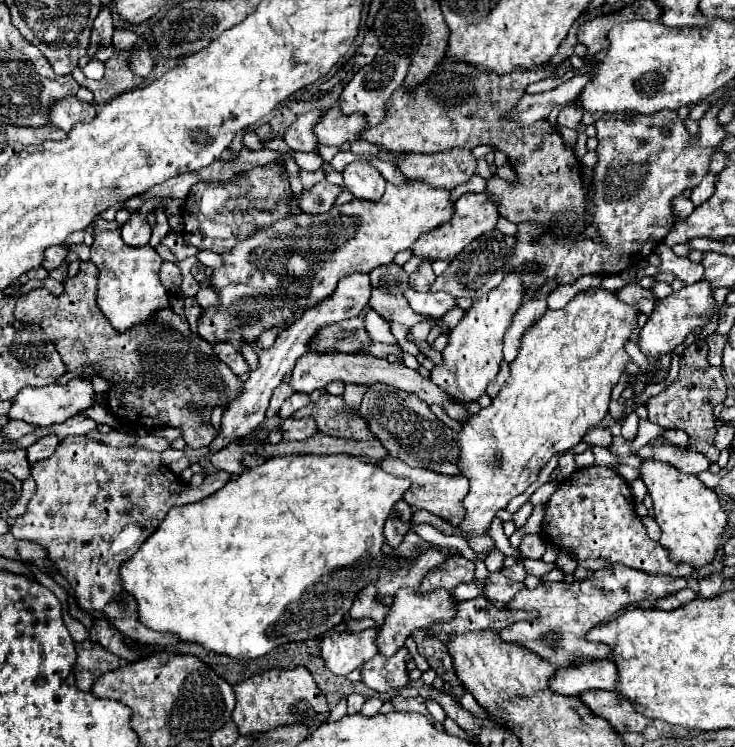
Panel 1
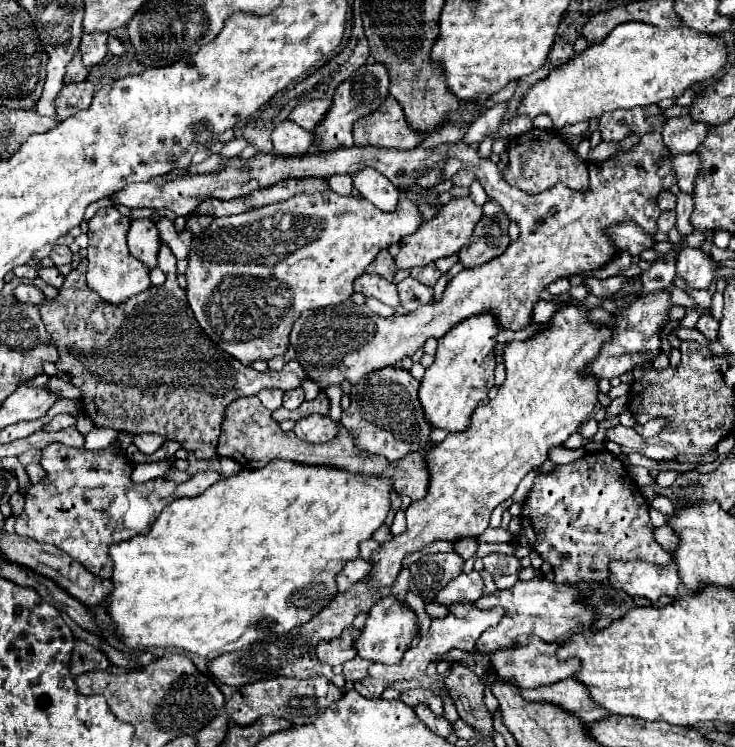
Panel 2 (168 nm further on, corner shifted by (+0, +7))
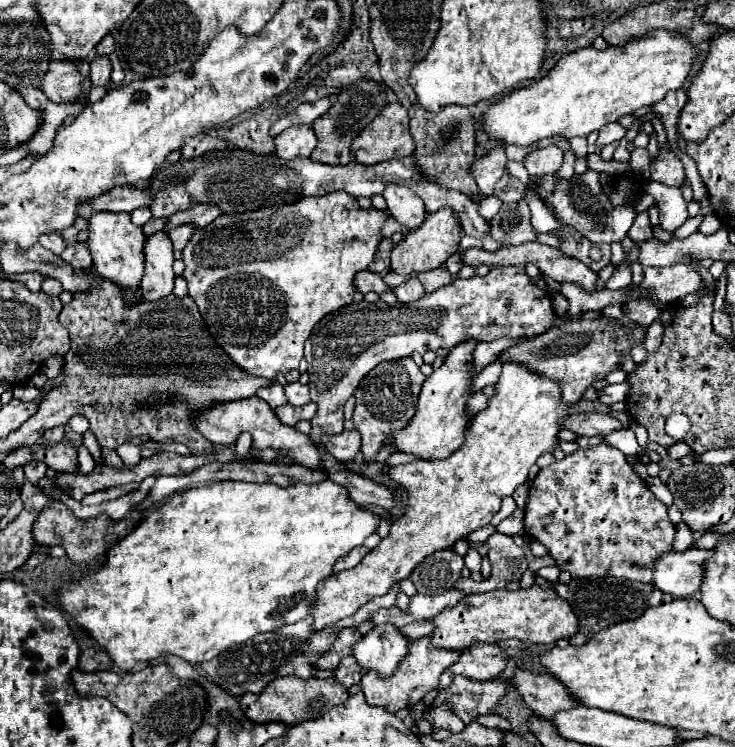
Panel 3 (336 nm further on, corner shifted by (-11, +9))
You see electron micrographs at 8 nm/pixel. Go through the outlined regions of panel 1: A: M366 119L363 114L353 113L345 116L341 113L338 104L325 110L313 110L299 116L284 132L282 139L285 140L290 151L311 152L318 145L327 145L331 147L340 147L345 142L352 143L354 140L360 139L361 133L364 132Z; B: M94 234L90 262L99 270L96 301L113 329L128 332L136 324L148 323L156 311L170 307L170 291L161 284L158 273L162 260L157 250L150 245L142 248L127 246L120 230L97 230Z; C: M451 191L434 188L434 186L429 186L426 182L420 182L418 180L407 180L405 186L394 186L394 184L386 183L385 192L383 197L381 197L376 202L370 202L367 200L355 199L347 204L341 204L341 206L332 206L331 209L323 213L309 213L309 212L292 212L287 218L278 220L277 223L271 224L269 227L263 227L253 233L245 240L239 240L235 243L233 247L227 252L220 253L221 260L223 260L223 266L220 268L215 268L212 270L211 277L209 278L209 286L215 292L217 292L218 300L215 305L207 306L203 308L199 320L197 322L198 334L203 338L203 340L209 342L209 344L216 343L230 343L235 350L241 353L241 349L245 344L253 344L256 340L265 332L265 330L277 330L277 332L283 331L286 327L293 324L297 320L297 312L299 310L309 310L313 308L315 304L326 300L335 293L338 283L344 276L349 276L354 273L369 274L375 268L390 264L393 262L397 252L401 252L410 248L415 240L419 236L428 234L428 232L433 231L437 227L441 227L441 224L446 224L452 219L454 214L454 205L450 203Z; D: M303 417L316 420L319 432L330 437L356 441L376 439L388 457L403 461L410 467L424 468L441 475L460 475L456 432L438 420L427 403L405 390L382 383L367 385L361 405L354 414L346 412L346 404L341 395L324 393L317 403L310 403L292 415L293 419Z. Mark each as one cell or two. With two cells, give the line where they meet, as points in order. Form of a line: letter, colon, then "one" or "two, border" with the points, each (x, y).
A: two, border (325, 112), (311, 128), (318, 144)
B: one
C: one
D: two, border (357, 412), (368, 430), (376, 438)

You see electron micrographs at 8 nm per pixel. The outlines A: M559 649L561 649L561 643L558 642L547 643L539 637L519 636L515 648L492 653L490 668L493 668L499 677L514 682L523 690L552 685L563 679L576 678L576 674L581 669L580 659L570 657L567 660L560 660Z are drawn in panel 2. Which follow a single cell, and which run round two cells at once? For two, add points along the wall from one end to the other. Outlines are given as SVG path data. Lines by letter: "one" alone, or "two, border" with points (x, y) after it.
A: one

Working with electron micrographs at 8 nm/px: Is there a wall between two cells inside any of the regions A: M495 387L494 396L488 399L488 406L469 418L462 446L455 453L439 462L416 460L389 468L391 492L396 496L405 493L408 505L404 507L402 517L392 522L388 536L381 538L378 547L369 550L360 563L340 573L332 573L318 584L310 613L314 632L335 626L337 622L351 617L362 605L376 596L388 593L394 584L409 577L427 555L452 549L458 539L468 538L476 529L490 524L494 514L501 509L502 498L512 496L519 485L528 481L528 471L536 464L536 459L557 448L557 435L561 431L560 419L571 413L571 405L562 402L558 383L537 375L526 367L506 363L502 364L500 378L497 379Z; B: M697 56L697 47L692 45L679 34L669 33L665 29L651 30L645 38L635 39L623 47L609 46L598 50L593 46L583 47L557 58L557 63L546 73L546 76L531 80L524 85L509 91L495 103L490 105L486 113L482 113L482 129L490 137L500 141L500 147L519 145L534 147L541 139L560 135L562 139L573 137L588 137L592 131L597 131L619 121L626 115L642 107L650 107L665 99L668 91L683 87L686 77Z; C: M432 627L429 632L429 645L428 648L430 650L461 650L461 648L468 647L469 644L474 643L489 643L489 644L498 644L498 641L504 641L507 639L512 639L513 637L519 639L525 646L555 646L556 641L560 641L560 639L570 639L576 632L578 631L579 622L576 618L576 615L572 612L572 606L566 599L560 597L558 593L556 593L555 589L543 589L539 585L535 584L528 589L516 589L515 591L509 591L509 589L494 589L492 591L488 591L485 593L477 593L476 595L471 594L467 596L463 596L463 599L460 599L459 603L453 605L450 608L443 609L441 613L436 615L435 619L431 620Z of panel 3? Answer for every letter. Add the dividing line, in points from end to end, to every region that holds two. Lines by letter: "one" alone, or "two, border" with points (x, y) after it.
A: one
B: one
C: one

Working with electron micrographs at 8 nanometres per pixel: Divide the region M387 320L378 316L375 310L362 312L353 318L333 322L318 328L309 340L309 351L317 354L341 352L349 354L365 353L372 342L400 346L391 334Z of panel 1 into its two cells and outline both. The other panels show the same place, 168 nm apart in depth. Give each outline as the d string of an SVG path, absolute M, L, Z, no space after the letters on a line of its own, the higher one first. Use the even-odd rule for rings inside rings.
M371 309L367 313L364 313L365 329L372 338L372 342L388 343L393 346L400 346L397 342L397 338L391 334L391 326L387 320L378 316L375 310Z
M364 312L353 318L333 322L318 328L309 340L309 351L317 354L341 352L349 354L365 353L372 338L365 329Z

